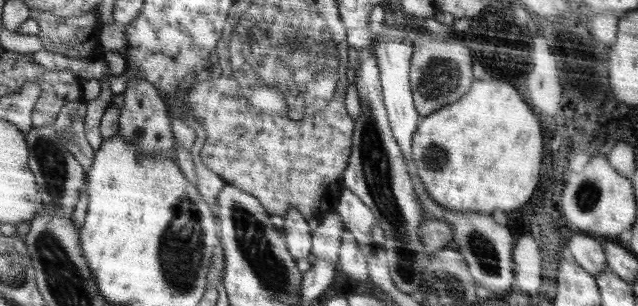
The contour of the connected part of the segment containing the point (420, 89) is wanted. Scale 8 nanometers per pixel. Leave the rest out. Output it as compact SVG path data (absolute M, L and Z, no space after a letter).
M421 29L420 34L409 43L414 49L410 61L409 85L414 106L421 118L459 101L471 89L475 80L471 69L471 51L461 40L435 39Z

